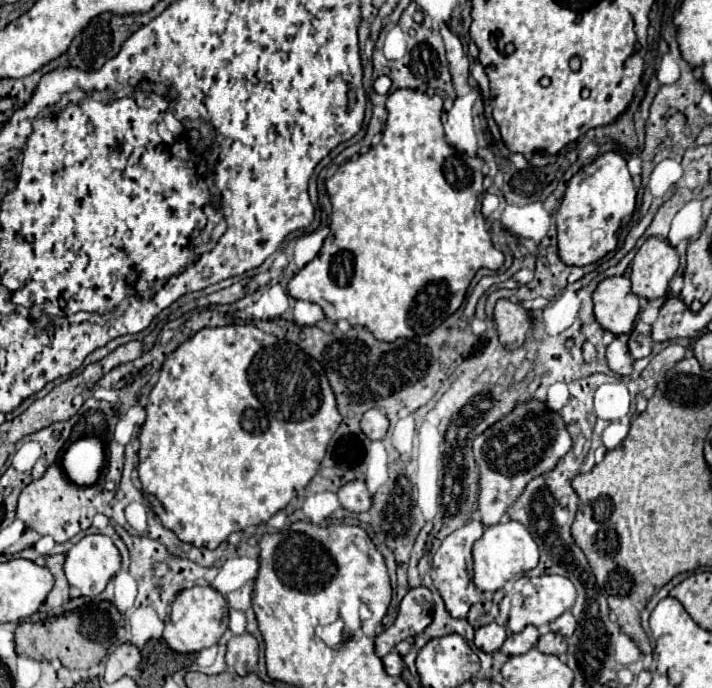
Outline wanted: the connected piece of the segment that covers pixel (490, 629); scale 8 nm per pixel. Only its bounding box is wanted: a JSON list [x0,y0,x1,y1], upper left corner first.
[474,623,508,653]

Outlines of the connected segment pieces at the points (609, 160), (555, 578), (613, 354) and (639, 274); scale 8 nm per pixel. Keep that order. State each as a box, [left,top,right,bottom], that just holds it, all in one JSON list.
[[556,153,636,265],[498,575,576,633],[606,335,632,377],[632,237,678,299]]

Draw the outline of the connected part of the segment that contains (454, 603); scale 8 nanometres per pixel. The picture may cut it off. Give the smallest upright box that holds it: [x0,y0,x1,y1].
[434,519,484,619]

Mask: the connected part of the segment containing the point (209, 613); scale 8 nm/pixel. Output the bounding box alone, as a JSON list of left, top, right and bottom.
[164,585,228,653]

